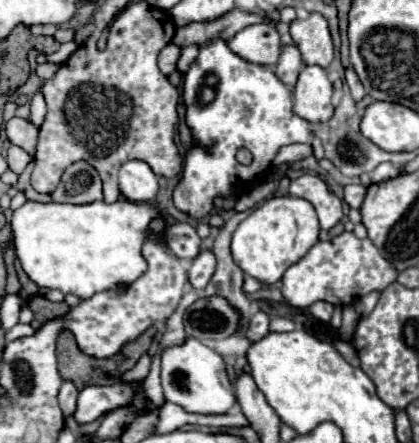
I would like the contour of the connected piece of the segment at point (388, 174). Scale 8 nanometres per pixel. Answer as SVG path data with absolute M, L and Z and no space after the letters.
M381 163L373 173L371 173L371 181L373 183L381 183L387 179L393 179L395 175L399 175L403 171L403 167L397 167L393 163Z

